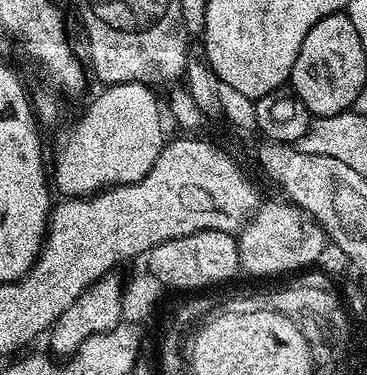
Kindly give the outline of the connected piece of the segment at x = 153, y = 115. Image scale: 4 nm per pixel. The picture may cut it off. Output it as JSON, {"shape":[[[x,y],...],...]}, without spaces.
{"shape":[[[113,83],[102,88],[103,92],[92,101],[87,107],[87,112],[60,137],[55,143],[55,171],[53,167],[53,183],[57,188],[59,186],[60,196],[63,197],[86,197],[96,191],[102,191],[108,187],[120,187],[126,183],[136,183],[153,169],[157,157],[163,152],[165,136],[163,136],[163,115],[159,112],[159,103],[155,100],[155,95],[150,86],[145,83]]]}

